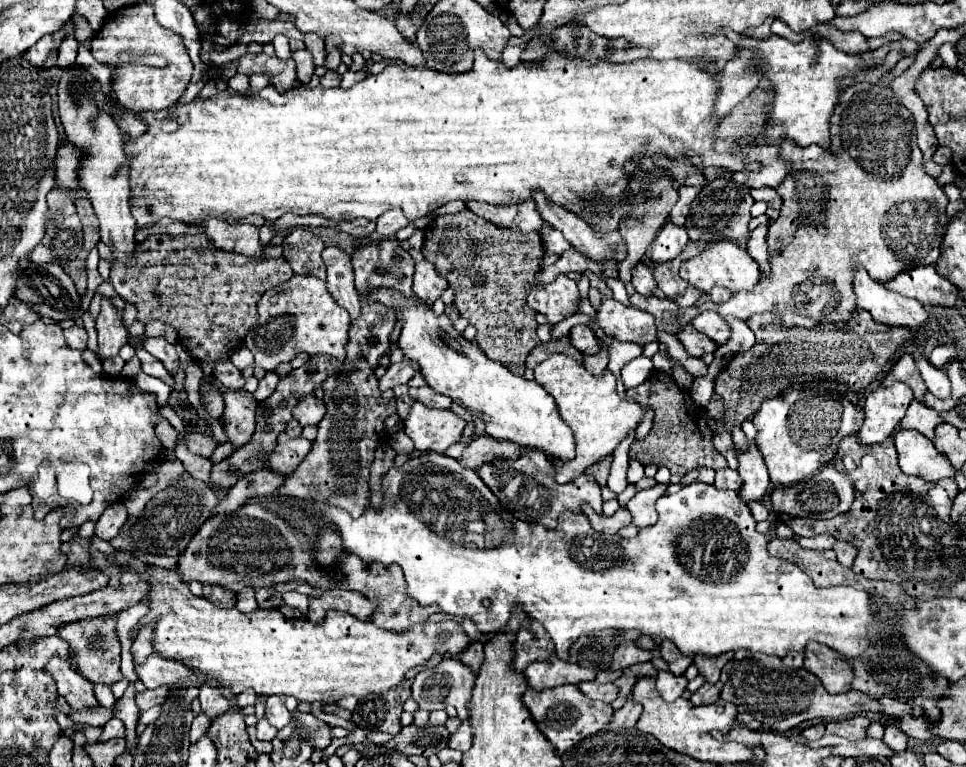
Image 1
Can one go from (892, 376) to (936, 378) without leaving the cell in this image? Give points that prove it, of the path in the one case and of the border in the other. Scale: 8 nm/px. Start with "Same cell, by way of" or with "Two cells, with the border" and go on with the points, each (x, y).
Two cells, with the border (911, 353), (928, 392)

